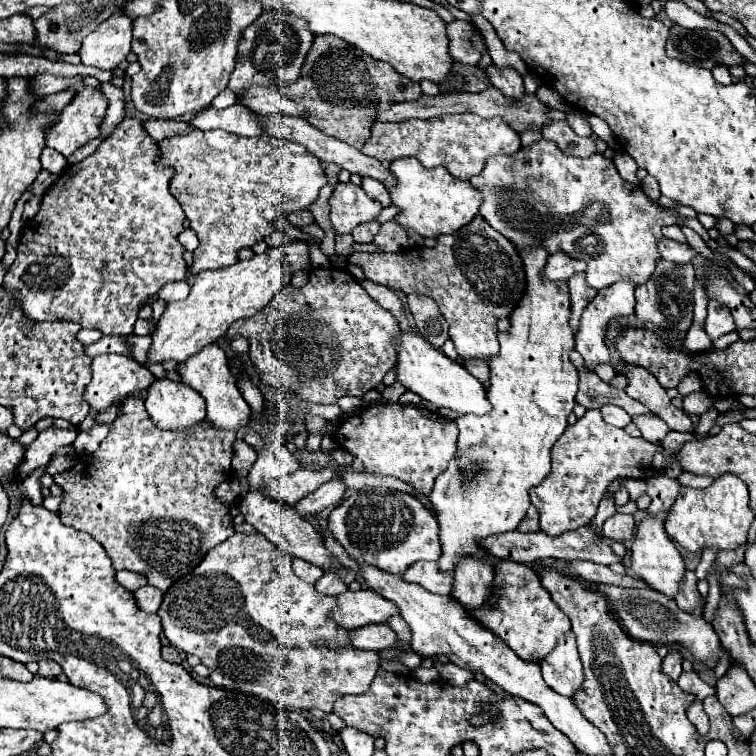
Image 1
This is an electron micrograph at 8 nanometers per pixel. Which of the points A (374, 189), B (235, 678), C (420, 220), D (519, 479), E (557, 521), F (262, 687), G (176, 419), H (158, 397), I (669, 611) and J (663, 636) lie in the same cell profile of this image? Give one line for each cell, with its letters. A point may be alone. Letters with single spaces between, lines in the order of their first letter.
A
B F
C
D
E
G H
I J

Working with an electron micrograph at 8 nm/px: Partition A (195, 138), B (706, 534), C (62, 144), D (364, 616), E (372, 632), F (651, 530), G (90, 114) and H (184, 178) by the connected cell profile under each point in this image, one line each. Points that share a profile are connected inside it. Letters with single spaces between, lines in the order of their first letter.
A H
B
C G
D
E
F

